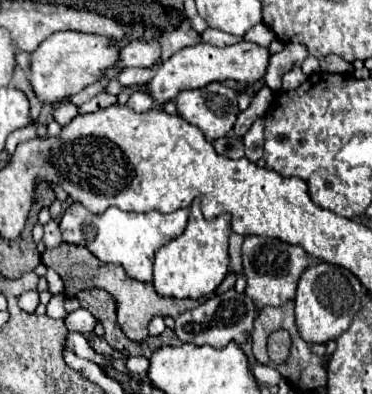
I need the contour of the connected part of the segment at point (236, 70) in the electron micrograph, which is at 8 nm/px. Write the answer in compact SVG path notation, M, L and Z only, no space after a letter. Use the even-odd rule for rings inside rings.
M239 41L239 43L223 47L223 49L207 45L207 43L199 43L195 47L185 47L185 49L177 51L171 59L163 61L161 69L151 79L151 95L159 105L163 105L171 99L175 99L175 95L183 89L205 87L207 83L213 83L213 81L233 79L243 85L253 85L257 81L263 81L267 67L269 67L269 59L271 59L269 47L261 47L261 45L255 45L249 41Z

